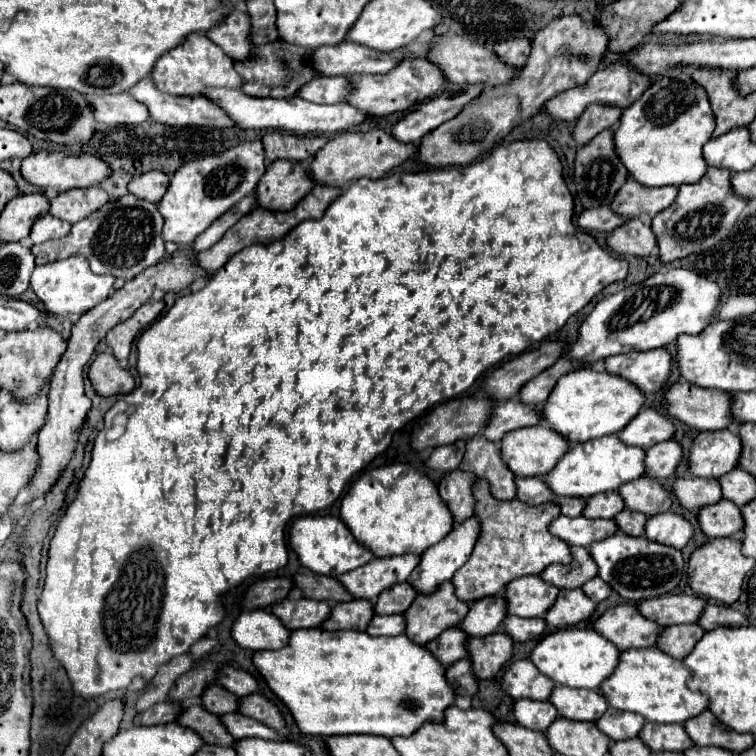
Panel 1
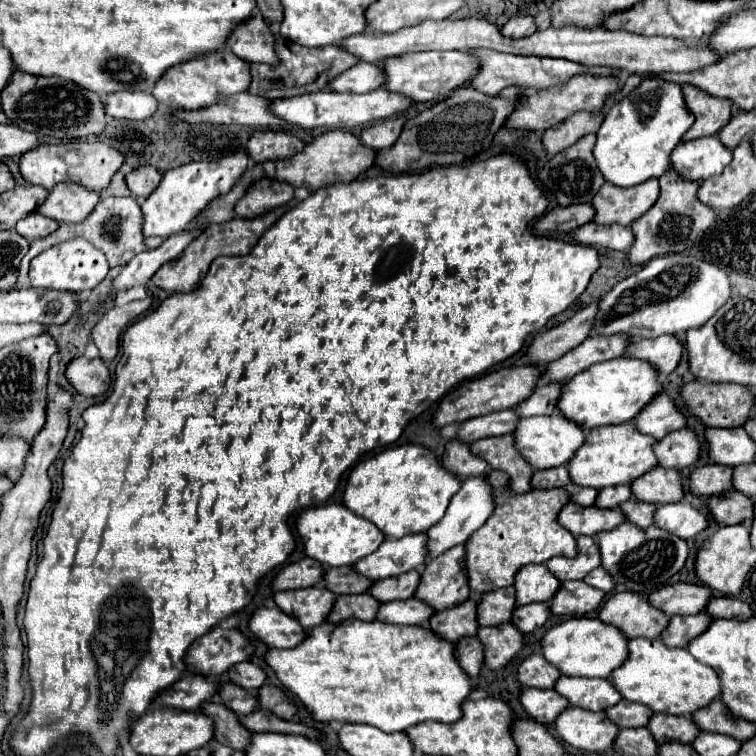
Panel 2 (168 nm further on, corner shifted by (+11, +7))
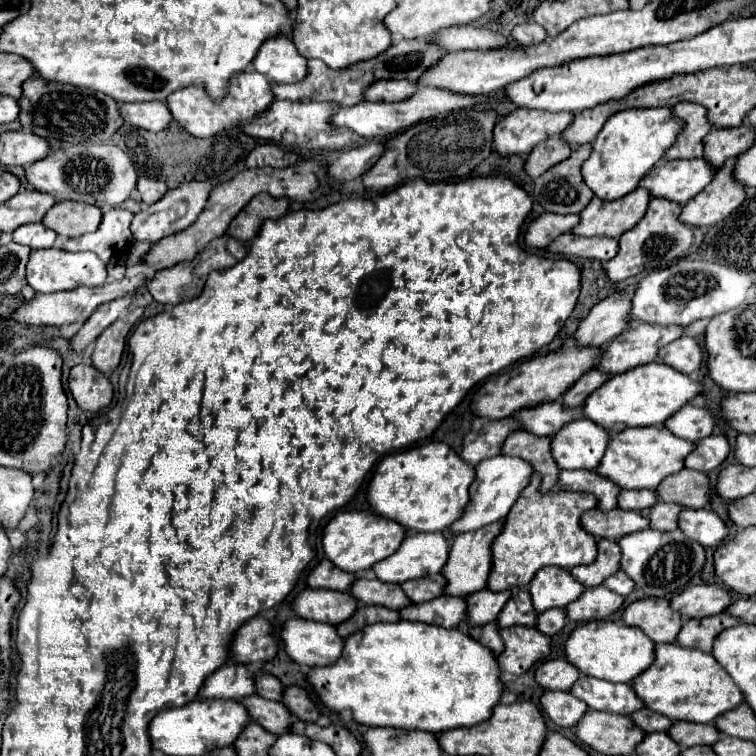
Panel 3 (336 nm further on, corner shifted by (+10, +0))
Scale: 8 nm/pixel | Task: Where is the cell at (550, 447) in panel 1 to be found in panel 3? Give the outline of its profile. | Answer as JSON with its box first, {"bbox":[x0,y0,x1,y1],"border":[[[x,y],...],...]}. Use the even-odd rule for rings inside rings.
{"bbox":[552,418,610,470],"border":[[[582,418],[560,428],[552,440],[552,454],[558,466],[564,470],[594,470],[598,468],[608,442],[610,432],[606,428]]]}

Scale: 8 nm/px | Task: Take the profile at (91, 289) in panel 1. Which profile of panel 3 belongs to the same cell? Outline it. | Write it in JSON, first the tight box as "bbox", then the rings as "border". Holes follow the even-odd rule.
{"bbox":[26,248,106,294],"border":[[[58,248],[32,250],[30,260],[26,264],[26,282],[38,294],[74,290],[78,286],[100,286],[106,282],[106,266],[94,252],[68,252]]]}

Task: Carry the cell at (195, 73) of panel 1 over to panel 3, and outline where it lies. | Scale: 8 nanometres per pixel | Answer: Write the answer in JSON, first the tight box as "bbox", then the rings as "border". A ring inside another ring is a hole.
{"bbox":[168,70,274,138],"border":[[[254,70],[234,76],[230,82],[230,88],[228,88],[228,96],[222,102],[210,100],[202,92],[202,88],[180,88],[178,92],[172,92],[168,96],[168,108],[174,116],[174,120],[198,138],[210,138],[210,136],[216,136],[226,130],[238,130],[242,124],[248,124],[256,116],[266,112],[272,102],[274,102],[274,94],[272,94],[272,86],[270,86],[268,78]]]}

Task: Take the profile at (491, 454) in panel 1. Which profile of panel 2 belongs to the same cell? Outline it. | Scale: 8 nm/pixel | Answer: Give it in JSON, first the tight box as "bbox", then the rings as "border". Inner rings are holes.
{"bbox":[471,435,533,493],"border":[[[501,435],[501,437],[487,437],[471,443],[471,453],[485,459],[491,469],[501,469],[509,475],[509,487],[513,493],[527,493],[531,489],[529,481],[533,475],[533,467],[525,465],[521,457],[517,457],[517,451],[513,449],[513,437]]]}

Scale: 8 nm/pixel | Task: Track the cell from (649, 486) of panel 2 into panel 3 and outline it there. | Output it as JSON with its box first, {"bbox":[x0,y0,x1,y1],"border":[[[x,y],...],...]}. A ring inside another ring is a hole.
{"bbox":[658,468,710,508],"border":[[[684,468],[678,476],[668,476],[658,486],[662,502],[676,502],[684,508],[706,508],[710,504],[710,478],[704,472]]]}

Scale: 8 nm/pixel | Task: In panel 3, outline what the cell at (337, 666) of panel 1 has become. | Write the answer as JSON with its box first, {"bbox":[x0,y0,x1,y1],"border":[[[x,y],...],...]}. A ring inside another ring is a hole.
{"bbox":[308,622,504,732],"border":[[[376,622],[368,624],[362,632],[352,634],[346,640],[344,656],[332,666],[312,668],[308,674],[314,692],[320,702],[336,714],[352,710],[354,720],[368,726],[388,728],[418,728],[428,732],[446,732],[462,726],[476,726],[492,716],[494,706],[504,694],[504,682],[500,680],[498,658],[494,652],[470,640],[464,630],[442,628],[424,622]]]}

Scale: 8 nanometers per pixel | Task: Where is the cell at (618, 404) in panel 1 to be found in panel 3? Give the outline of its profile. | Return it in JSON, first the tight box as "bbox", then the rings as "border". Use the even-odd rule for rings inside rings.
{"bbox":[584,362,704,432],"border":[[[650,362],[634,370],[616,374],[598,392],[592,392],[586,400],[584,416],[610,428],[610,432],[622,432],[632,426],[662,426],[670,416],[674,416],[692,398],[702,394],[704,386],[698,380],[670,368],[662,362]]]}

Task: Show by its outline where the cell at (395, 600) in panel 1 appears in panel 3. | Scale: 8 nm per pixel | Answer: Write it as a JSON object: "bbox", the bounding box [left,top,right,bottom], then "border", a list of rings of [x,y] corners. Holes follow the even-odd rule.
{"bbox":[402,574,446,604],"border":[[[442,574],[424,576],[424,578],[404,582],[402,588],[410,596],[410,600],[420,604],[420,602],[428,602],[428,600],[434,600],[434,598],[442,596],[444,590],[446,590],[446,578]]]}

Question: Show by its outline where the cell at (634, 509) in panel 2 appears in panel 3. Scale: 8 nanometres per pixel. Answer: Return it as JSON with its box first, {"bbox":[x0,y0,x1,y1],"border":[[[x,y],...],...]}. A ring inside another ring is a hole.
{"bbox":[648,502,684,532],"border":[[[658,502],[650,508],[648,518],[650,518],[650,526],[662,532],[670,532],[678,528],[678,514],[684,508],[680,504],[668,504],[668,502]]]}

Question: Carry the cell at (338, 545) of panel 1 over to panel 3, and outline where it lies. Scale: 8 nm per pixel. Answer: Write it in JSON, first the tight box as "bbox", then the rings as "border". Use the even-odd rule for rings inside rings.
{"bbox":[324,510,406,568],"border":[[[370,510],[364,512],[340,512],[324,528],[324,552],[340,568],[372,568],[376,562],[394,554],[406,538],[406,528],[384,516],[376,516]]]}

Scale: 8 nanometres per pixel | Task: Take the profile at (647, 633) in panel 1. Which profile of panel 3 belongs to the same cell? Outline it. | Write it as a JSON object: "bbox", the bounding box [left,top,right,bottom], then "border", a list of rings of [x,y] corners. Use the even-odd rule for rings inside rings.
{"bbox":[622,598,682,642],"border":[[[644,598],[630,604],[622,614],[624,624],[642,628],[654,642],[674,642],[680,628],[682,616],[672,610],[666,598]]]}

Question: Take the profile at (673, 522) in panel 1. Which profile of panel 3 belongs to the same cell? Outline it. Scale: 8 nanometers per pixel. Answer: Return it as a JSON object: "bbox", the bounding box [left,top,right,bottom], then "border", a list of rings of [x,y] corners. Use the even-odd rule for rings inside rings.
{"bbox":[680,508,730,546],"border":[[[686,508],[680,516],[680,530],[686,532],[692,540],[708,546],[720,546],[728,536],[730,528],[726,522],[712,510],[692,510]]]}

